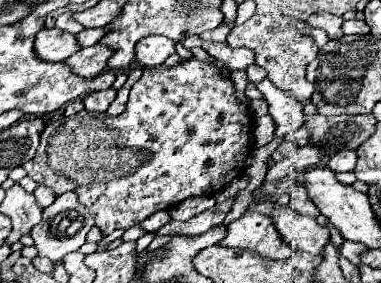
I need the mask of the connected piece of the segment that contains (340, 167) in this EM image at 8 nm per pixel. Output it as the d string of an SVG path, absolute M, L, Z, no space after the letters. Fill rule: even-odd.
M341 150L341 152L335 152L327 166L333 170L333 172L351 172L355 168L355 162L357 162L357 152L355 150Z

